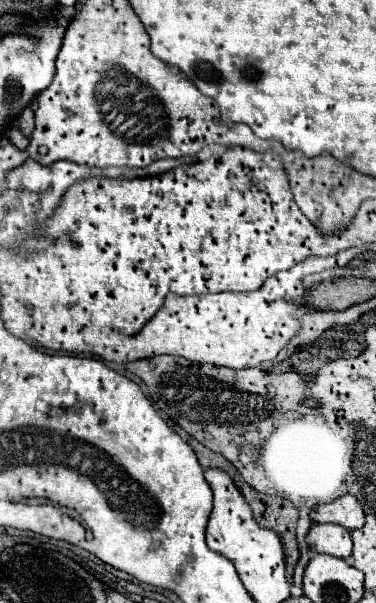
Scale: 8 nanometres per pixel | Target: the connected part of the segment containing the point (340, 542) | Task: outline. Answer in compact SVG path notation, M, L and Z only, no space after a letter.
M314 524L306 536L306 544L314 552L348 558L352 554L350 532L336 524Z

